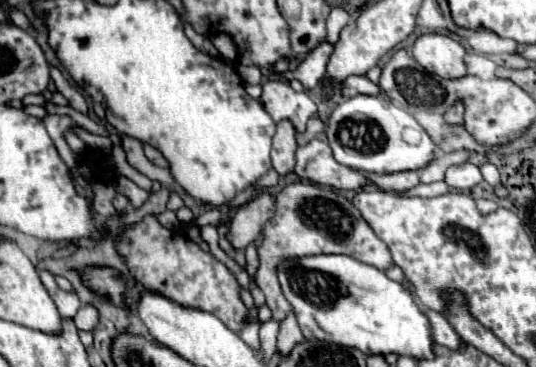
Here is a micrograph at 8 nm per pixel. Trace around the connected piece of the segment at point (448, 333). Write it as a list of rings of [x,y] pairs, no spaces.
[[[424,309],[424,313],[430,319],[432,333],[434,333],[434,339],[438,345],[444,345],[444,347],[454,349],[454,351],[458,351],[464,345],[464,339],[452,329],[452,325],[446,321],[444,315],[438,315],[436,311],[430,311],[430,309]]]

